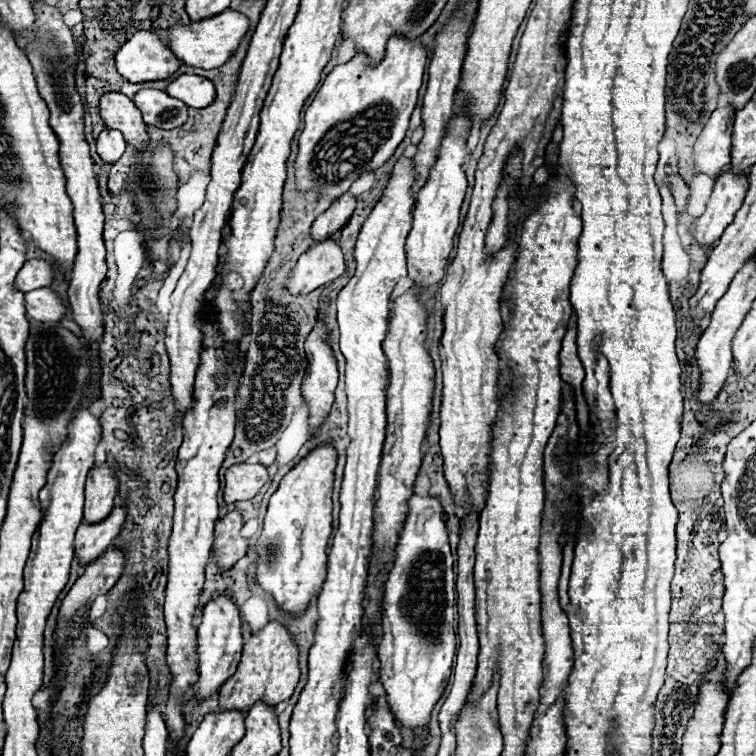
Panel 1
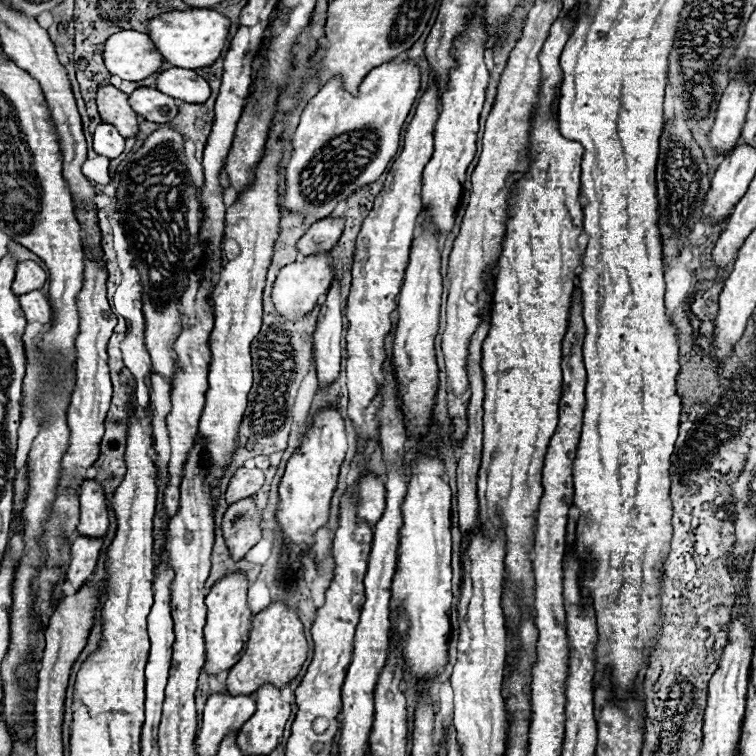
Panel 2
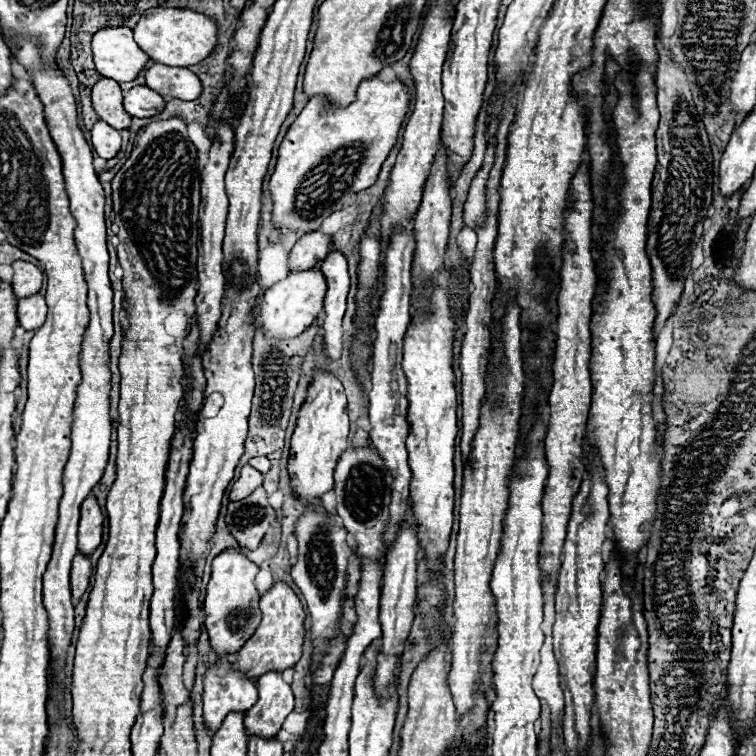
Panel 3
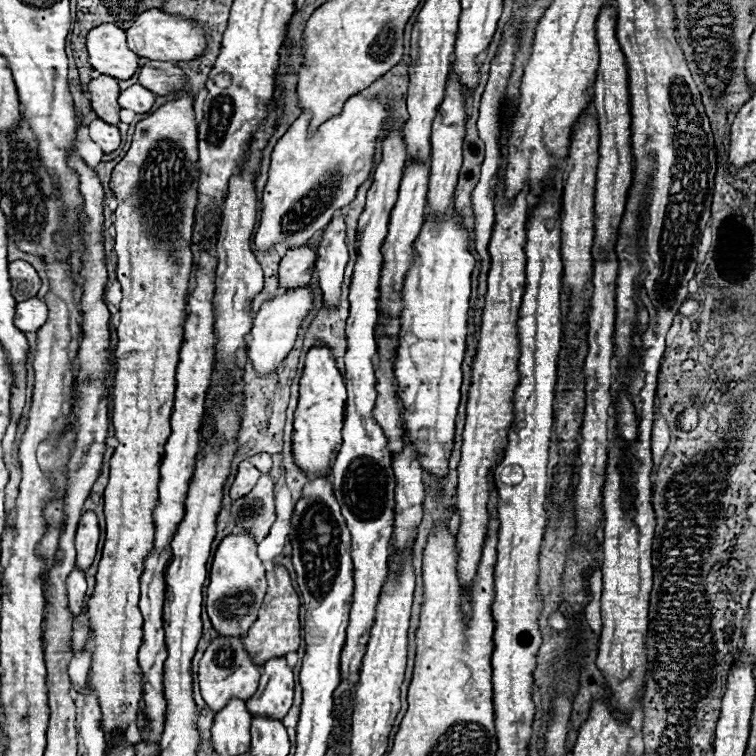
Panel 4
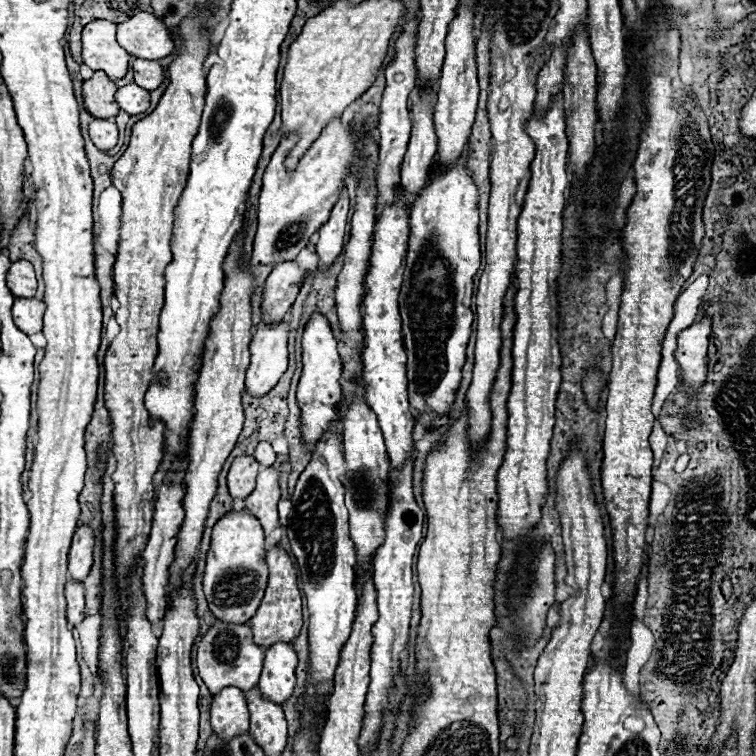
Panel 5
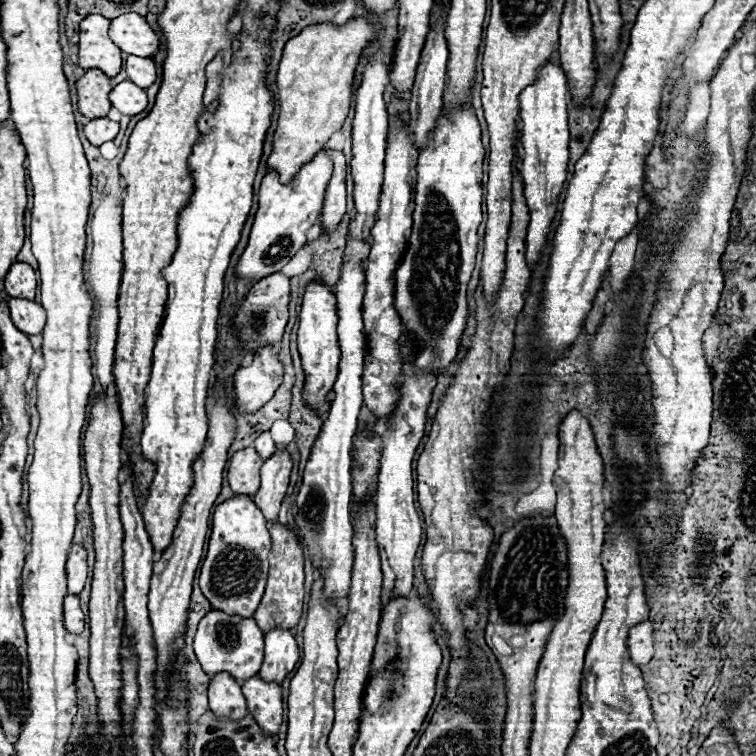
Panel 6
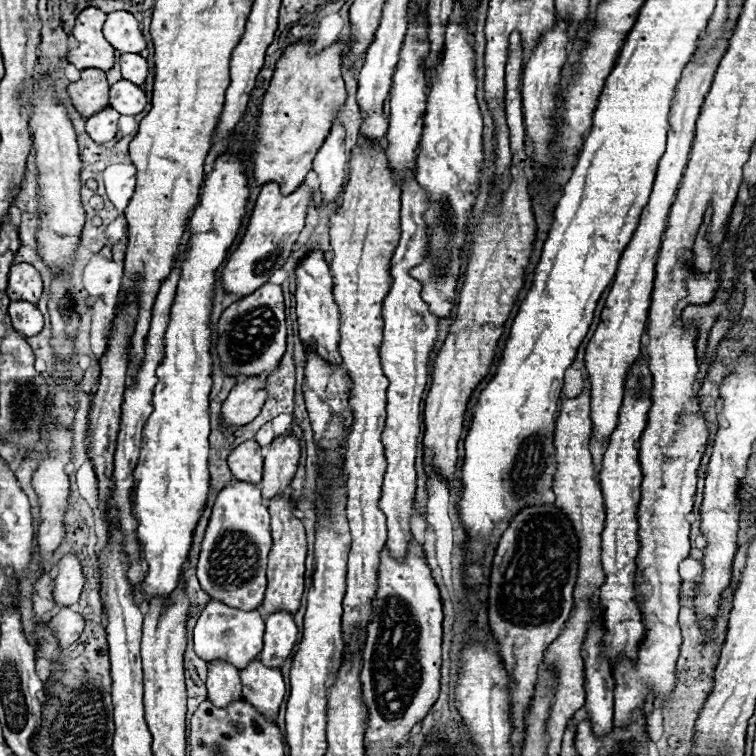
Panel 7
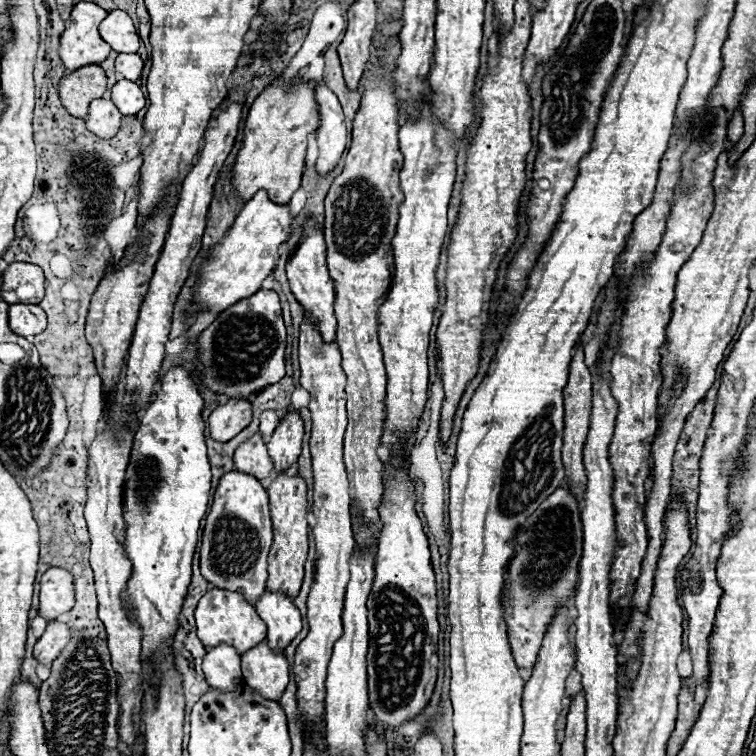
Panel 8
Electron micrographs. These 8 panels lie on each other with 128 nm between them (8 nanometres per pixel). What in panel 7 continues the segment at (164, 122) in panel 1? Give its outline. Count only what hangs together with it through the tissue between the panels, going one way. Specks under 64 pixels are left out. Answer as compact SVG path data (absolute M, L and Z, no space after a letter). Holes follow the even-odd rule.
M118 80L110 88L110 106L118 110L120 114L134 116L144 110L146 106L146 96L140 90L140 86L128 82L128 80Z

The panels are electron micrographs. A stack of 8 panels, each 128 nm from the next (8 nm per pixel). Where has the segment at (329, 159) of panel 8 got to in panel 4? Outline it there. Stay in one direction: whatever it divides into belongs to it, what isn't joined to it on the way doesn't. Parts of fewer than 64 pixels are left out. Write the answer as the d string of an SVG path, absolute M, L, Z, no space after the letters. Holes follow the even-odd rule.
M338 210L334 212L330 224L324 228L322 240L316 246L316 270L326 306L336 306L340 300L342 276L348 262L348 250L344 240L346 240L346 222L342 210Z

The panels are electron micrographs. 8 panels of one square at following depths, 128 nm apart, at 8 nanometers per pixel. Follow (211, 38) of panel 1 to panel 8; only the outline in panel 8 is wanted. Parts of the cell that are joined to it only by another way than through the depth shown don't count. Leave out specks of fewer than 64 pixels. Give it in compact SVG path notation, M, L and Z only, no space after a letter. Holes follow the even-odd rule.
M112 10L100 24L100 36L110 44L118 54L122 52L138 52L140 40L130 16L122 10Z

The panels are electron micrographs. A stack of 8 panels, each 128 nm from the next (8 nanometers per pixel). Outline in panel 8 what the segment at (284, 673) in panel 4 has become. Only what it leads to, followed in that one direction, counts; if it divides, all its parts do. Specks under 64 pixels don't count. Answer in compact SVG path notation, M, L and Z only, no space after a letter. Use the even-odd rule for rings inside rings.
M266 590L260 600L254 602L254 608L268 626L266 642L270 644L270 648L284 650L292 642L292 638L302 630L300 610L284 592Z

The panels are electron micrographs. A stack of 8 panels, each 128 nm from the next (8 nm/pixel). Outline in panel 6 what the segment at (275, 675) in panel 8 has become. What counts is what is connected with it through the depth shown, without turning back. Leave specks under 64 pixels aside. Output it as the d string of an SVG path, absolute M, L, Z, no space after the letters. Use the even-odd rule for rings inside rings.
M260 674L248 678L242 684L242 692L248 700L248 710L254 712L260 728L276 738L282 724L282 688L276 682L266 682Z

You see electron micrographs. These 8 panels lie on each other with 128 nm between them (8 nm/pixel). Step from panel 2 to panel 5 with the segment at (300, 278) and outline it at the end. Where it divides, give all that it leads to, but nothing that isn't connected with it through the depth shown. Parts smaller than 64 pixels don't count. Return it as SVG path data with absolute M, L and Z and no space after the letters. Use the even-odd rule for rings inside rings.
M288 322L258 324L250 342L246 392L254 398L268 394L288 366Z

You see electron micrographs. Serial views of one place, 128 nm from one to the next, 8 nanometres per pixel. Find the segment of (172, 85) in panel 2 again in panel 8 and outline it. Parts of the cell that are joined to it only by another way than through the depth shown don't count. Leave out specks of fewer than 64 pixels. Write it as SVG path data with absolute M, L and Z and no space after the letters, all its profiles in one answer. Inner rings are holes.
M118 54L116 58L116 72L120 72L126 80L138 80L142 66L144 62L138 54Z

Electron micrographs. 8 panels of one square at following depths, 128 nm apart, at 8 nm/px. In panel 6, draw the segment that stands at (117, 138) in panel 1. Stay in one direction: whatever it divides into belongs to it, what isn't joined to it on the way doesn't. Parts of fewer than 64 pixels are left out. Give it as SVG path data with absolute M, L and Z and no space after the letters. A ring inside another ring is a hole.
M94 118L88 124L84 124L84 134L94 146L100 146L100 144L116 138L118 122L110 120L110 118Z

